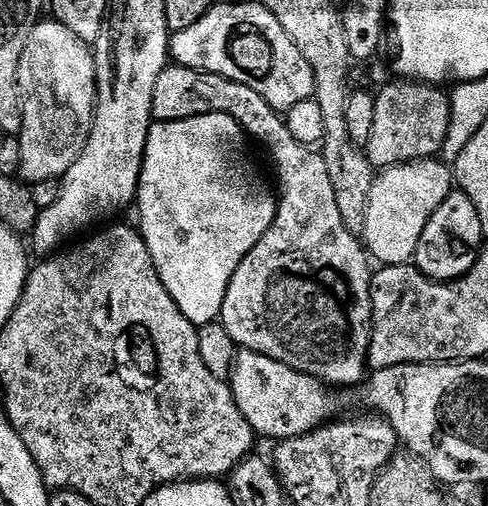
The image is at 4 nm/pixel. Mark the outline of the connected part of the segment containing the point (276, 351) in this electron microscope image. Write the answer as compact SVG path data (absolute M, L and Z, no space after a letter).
M174 63L168 64L161 75L157 75L157 87L153 87L152 118L156 122L180 121L202 113L224 113L237 119L252 142L260 141L267 148L275 164L275 173L279 176L273 223L269 231L265 231L261 243L257 243L257 247L245 255L225 291L221 314L225 331L236 346L252 349L269 359L285 363L317 378L328 387L355 385L359 380L362 382L369 369L367 352L371 342L373 265L364 242L351 233L349 227L345 227L345 219L341 219L322 152L297 143L293 135L289 135L286 120L277 110L269 107L269 103L265 103L265 99L261 99L253 87L245 87L245 83L233 83L233 79L225 79L216 73L202 73Z

